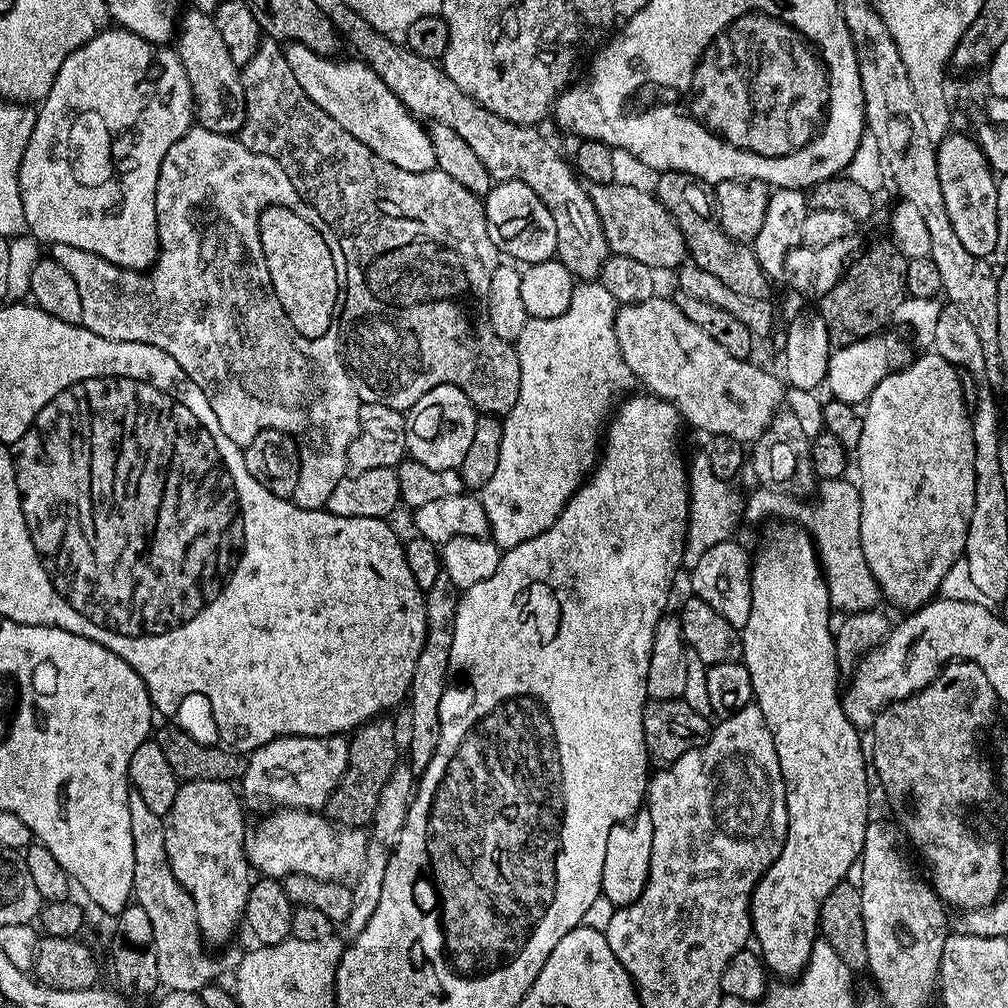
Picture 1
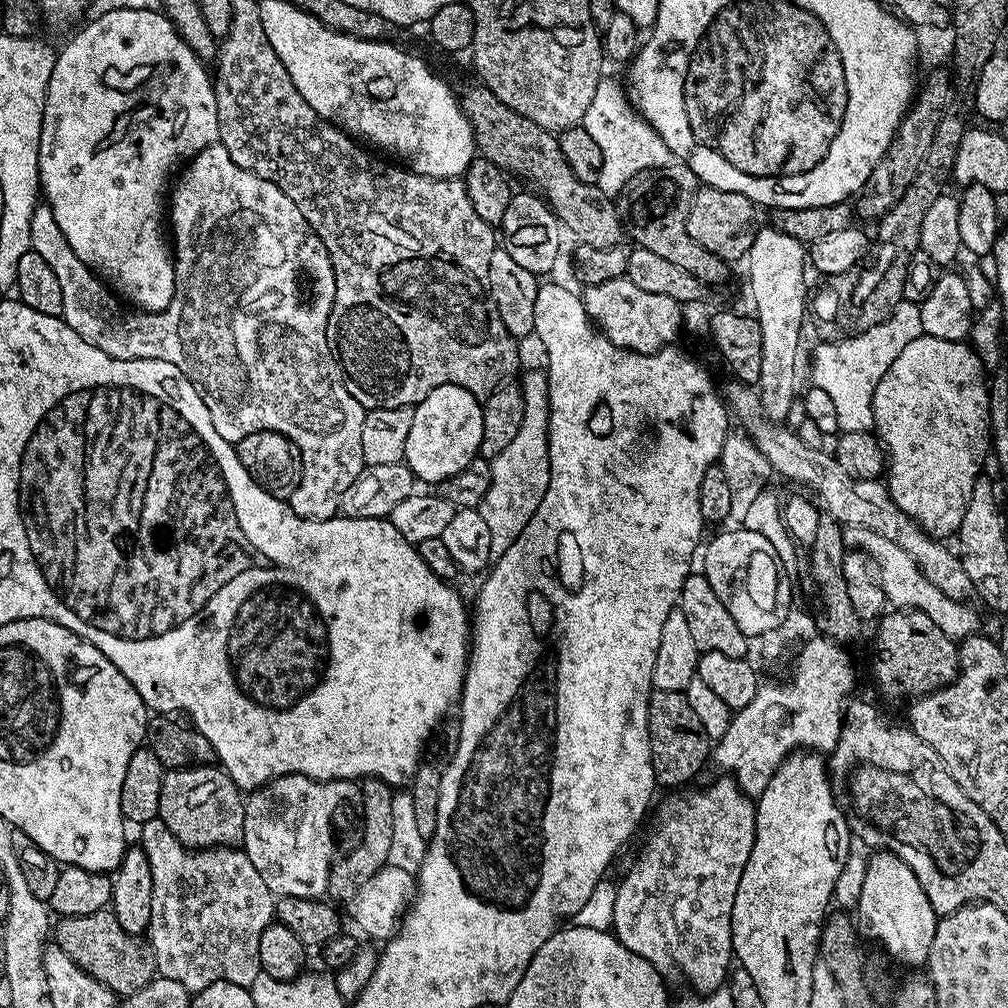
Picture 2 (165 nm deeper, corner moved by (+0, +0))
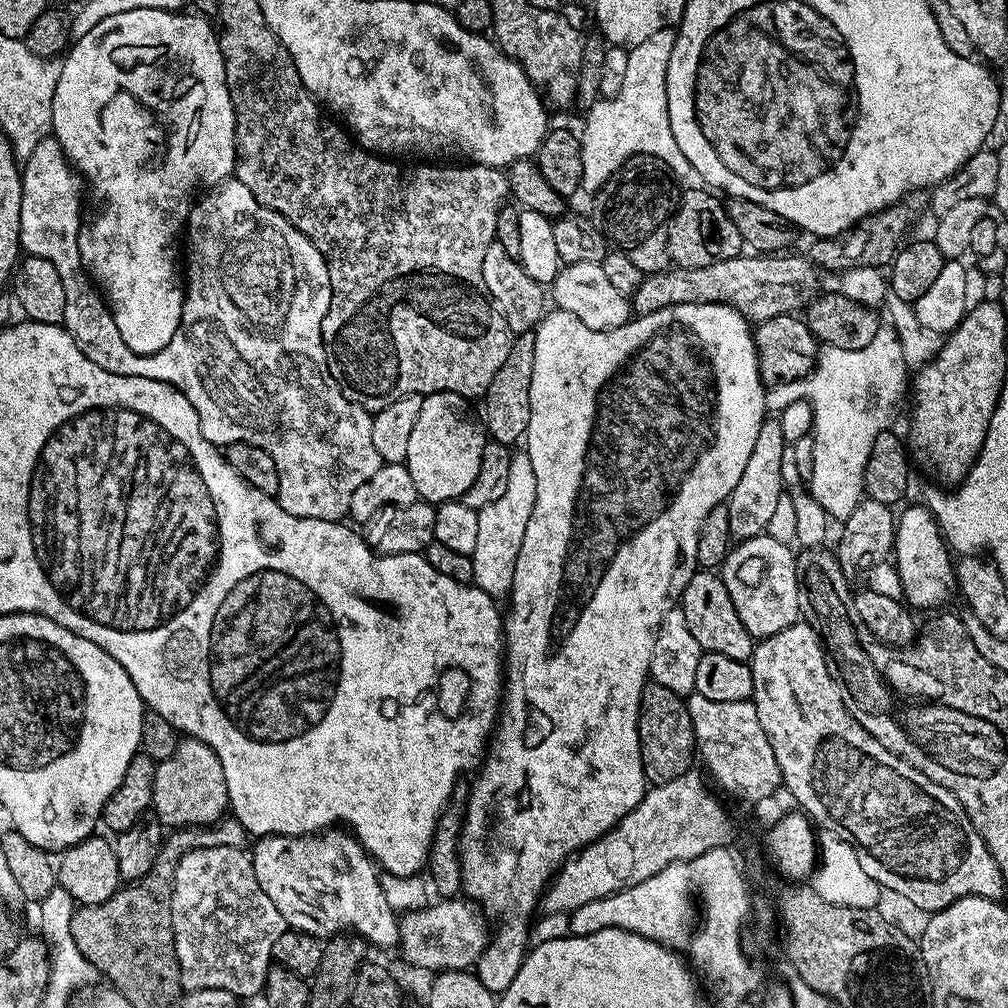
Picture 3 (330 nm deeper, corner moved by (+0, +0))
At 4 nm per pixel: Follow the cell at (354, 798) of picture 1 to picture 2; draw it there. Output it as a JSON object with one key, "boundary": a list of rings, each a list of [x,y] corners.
{"boundary":[[[368,778],[363,781],[363,784],[364,789],[360,792],[360,804],[364,807],[364,829],[360,832],[360,844],[354,845],[341,860],[339,857],[328,872],[327,895],[333,901],[347,902],[354,899],[360,887],[370,878],[374,878],[374,874],[380,868],[388,864],[392,836],[391,800],[394,792],[381,780]]]}

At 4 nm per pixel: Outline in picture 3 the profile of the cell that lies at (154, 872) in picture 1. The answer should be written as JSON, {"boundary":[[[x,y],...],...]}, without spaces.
{"boundary":[[[214,846],[213,848],[195,848],[183,856],[178,862],[178,870],[174,874],[172,883],[172,929],[174,930],[174,950],[178,954],[178,966],[180,967],[180,987],[187,991],[198,990],[228,990],[237,998],[243,996],[259,997],[264,991],[266,974],[272,967],[274,943],[288,930],[282,912],[270,898],[266,898],[266,890],[258,886],[258,878],[254,878],[254,866],[252,857],[244,848],[234,846]]]}

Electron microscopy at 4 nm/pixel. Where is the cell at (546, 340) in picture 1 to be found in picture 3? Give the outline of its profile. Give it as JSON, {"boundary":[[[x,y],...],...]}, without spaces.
{"boundary":[[[513,451],[510,462],[510,479],[508,479],[506,491],[502,493],[502,498],[498,498],[498,502],[478,511],[478,542],[474,545],[471,555],[474,566],[472,584],[486,594],[490,594],[497,602],[503,601],[503,596],[505,599],[514,586],[514,562],[518,562],[518,550],[522,550],[522,537],[526,535],[526,522],[530,522],[530,513],[534,511],[537,490],[538,482],[534,478],[534,466],[530,466],[527,451]]]}

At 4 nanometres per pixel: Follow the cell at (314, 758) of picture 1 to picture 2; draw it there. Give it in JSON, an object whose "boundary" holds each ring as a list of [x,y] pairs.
{"boundary":[[[301,772],[277,776],[263,788],[247,793],[244,802],[244,838],[242,850],[254,862],[254,870],[262,874],[262,882],[270,886],[276,898],[293,896],[319,900],[328,891],[328,872],[334,863],[332,856],[332,815],[350,788],[346,780],[311,780]]]}

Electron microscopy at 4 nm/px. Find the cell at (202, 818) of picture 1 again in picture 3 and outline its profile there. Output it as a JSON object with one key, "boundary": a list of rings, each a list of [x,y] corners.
{"boundary":[[[184,738],[170,758],[157,763],[151,811],[169,829],[215,825],[216,821],[225,819],[229,808],[226,774],[218,754],[214,754],[210,746]]]}

